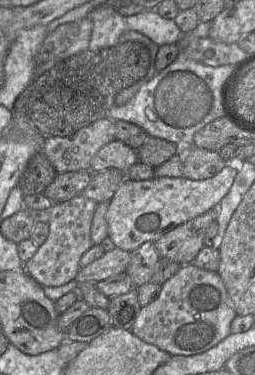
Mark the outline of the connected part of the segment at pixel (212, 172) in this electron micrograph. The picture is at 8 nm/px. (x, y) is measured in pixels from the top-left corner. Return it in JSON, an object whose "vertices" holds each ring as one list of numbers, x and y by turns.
{"vertices":[[180,146,179,156,183,165,183,177,192,180,204,180,215,176,226,162,218,151,196,146]]}

